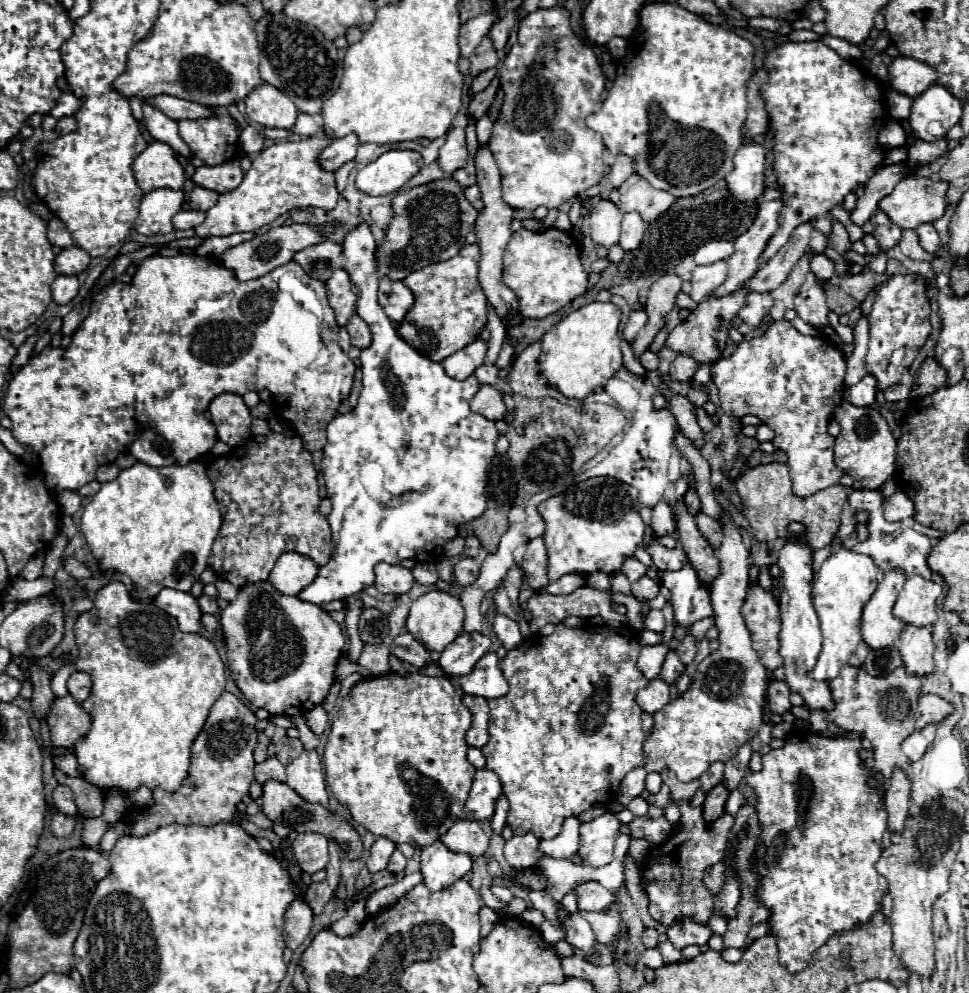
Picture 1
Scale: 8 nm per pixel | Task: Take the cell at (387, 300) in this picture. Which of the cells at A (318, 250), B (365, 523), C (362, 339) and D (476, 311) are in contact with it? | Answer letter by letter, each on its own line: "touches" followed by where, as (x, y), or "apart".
A: apart
B: touches (380, 304)
C: apart
D: touches (412, 302)

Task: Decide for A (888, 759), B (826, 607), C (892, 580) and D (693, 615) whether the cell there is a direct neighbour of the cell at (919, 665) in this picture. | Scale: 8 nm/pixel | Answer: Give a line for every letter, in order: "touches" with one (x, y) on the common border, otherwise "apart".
A: touches (911, 673)
B: apart
C: touches (899, 635)
D: apart

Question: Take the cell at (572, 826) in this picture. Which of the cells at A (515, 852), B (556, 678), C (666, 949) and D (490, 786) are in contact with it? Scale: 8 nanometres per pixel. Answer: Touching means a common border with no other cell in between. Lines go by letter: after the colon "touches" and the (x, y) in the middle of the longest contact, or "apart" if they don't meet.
A: touches (539, 849)
B: touches (561, 828)
C: apart
D: apart

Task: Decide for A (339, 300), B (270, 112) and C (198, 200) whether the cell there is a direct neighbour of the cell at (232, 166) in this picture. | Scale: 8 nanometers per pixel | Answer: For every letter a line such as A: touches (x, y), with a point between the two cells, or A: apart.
A: apart
B: apart
C: touches (207, 188)

